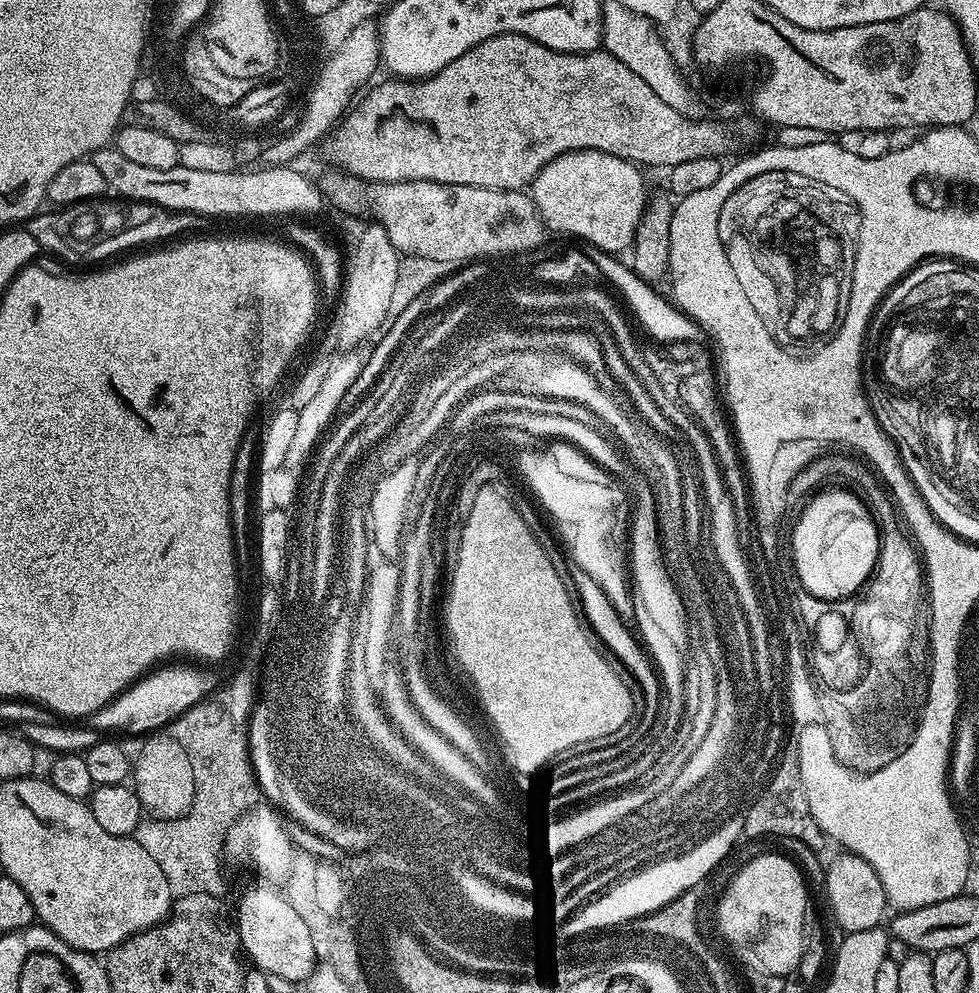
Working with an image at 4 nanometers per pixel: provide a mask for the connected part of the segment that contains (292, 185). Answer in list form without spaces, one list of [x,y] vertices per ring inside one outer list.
[[[105,146],[98,151],[93,152],[91,157],[94,162],[94,166],[98,166],[98,170],[102,173],[102,178],[106,178],[106,186],[108,192],[114,194],[117,192],[117,197],[123,198],[128,202],[139,202],[141,204],[157,204],[163,208],[169,208],[172,212],[192,212],[197,218],[204,218],[204,216],[256,216],[256,218],[263,217],[277,217],[277,218],[308,218],[311,212],[316,212],[322,205],[322,195],[319,187],[315,183],[308,181],[306,177],[300,172],[295,172],[295,167],[283,167],[283,168],[272,168],[260,166],[257,172],[240,172],[240,170],[233,170],[228,173],[219,173],[217,171],[201,171],[201,170],[190,170],[184,167],[171,168],[170,170],[153,170],[151,166],[142,166],[131,160],[131,158],[125,158],[122,153],[117,150],[114,146]]]

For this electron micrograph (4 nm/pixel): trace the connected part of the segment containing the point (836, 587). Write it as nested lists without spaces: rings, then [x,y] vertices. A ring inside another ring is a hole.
[[[830,488],[811,497],[799,513],[792,531],[792,559],[804,589],[813,597],[832,602],[857,592],[871,579],[880,555],[880,535],[867,504],[855,492],[845,488]]]

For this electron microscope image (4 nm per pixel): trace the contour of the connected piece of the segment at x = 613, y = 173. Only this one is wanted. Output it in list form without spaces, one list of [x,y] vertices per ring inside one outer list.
[[[586,150],[585,152],[564,152],[560,156],[560,164],[553,164],[551,161],[546,168],[548,172],[542,170],[544,176],[540,173],[536,175],[540,184],[532,181],[530,195],[540,216],[552,216],[549,229],[561,229],[568,236],[581,236],[585,240],[585,245],[600,248],[611,254],[620,254],[623,248],[624,251],[631,249],[632,239],[646,203],[643,176],[645,173],[637,165],[631,164],[629,160],[618,158],[614,154]]]

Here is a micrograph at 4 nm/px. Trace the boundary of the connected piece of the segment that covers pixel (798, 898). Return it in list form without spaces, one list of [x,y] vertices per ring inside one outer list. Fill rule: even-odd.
[[[772,852],[756,856],[733,876],[721,896],[724,897],[716,908],[716,924],[720,927],[721,934],[728,939],[729,946],[749,964],[748,968],[783,977],[794,971],[804,950],[804,919],[808,916],[808,888],[804,885],[804,876],[796,869],[795,862],[784,856],[775,856]]]

